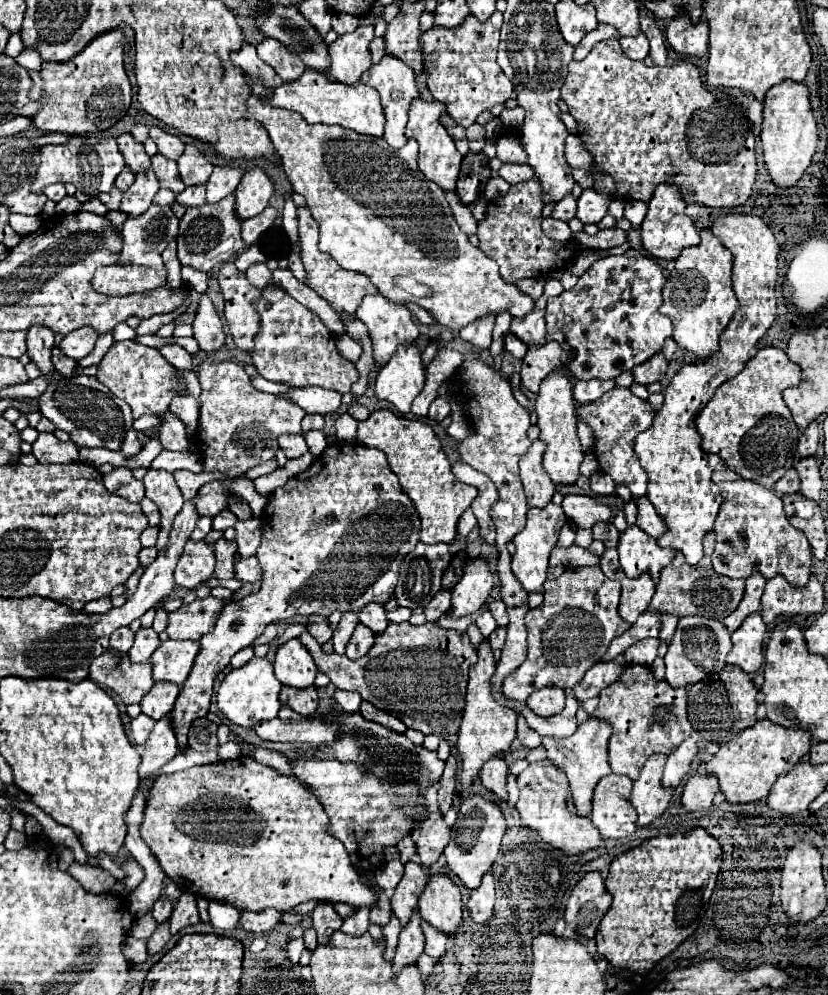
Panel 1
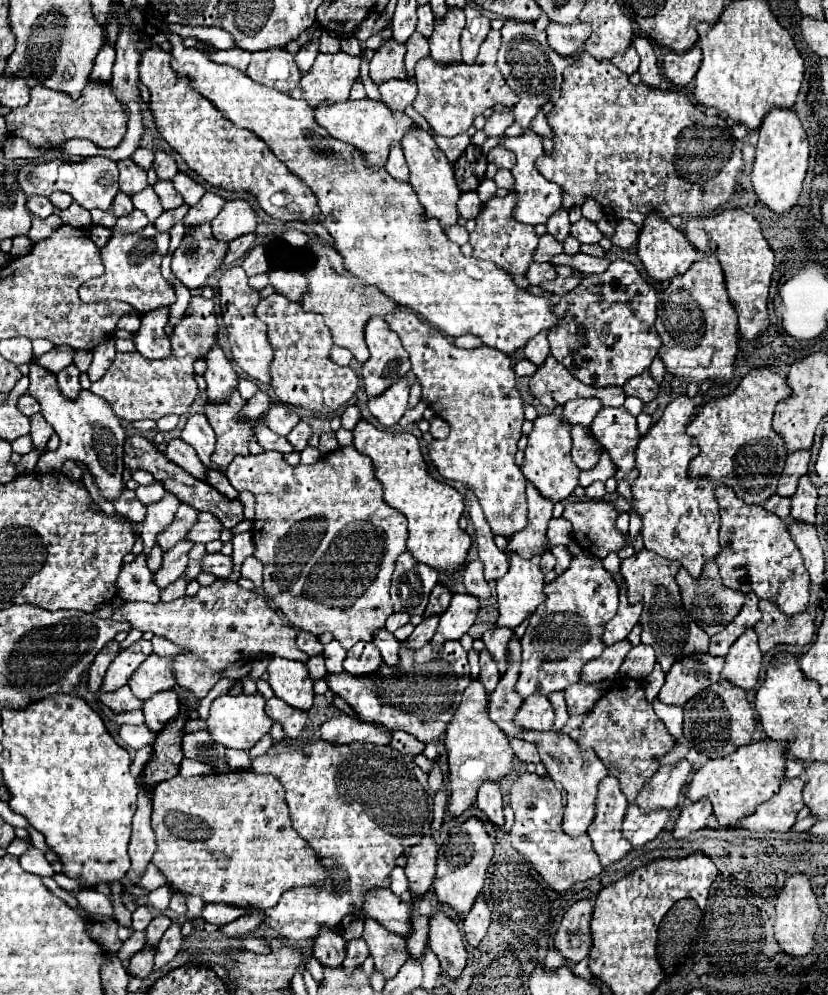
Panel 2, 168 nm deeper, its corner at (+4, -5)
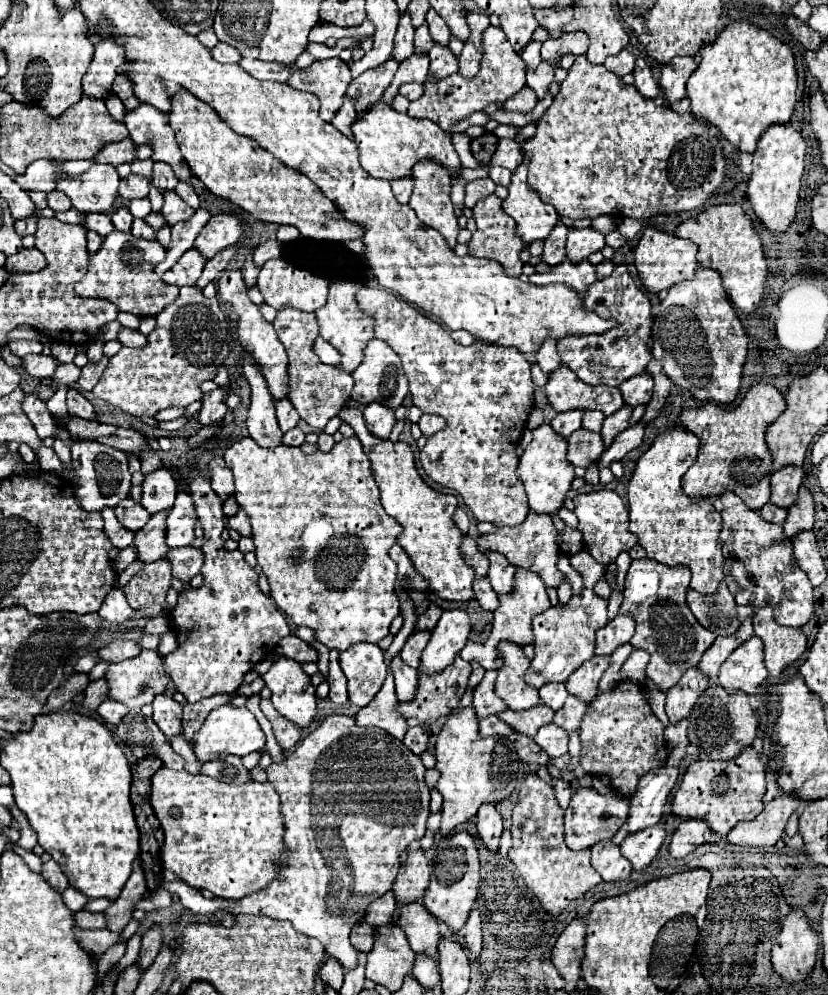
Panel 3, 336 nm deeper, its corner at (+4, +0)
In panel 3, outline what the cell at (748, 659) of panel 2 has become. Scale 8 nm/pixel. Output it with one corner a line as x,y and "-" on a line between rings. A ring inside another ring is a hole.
754,635
738,649
734,649
726,663
722,663
718,673
718,685
722,685
726,691
756,693
766,677
768,671
764,667
762,641

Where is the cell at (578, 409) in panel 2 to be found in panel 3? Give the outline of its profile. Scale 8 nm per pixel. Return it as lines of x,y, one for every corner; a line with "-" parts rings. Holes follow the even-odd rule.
564,411
564,413
558,413
550,425
554,427
554,431
558,435
570,437
570,433
574,433
576,429
582,427
582,415
584,415
584,411

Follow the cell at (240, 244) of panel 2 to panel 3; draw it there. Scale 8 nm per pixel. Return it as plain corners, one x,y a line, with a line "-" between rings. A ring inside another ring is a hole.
238,245
228,247
226,251
220,251
218,255
214,255
214,259
210,259
210,261
204,265
204,273
200,275
200,279
198,279
196,287
198,287
198,289
204,289
204,287
206,287
206,283
210,283
210,281
218,279
218,277
220,277
220,273
226,269
228,261
236,255
236,251
238,251

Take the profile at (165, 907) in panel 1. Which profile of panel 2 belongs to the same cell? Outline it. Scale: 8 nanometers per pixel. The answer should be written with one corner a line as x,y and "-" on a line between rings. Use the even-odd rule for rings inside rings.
158,914
158,916
150,922
150,926
146,928
146,946
156,948
156,946
158,946
158,942
162,940
162,936
164,936
164,932
168,930
168,926
170,926
170,924
172,924
172,922
170,922
170,918
166,918
166,916

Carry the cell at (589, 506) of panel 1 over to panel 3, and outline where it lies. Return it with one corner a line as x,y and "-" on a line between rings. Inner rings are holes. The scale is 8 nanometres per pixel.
602,489
592,493
582,493
574,497
574,513
578,517
578,529
584,535
584,545
588,553
602,565
608,565
616,559
620,551
630,551
638,539
634,539
634,533
628,531
628,509
622,501
622,497
614,491

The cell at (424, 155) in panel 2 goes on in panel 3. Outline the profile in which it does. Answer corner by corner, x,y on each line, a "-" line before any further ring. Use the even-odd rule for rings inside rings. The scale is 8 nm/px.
426,161
426,163
416,163
414,165
414,191
410,195
410,207
416,211
416,217
442,233
442,237
448,241
448,245
454,249
456,245
456,235
458,235
458,221
456,221
456,213
454,213
454,205
450,201
450,173
444,167
438,167
438,163

